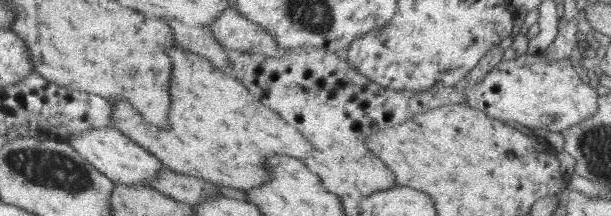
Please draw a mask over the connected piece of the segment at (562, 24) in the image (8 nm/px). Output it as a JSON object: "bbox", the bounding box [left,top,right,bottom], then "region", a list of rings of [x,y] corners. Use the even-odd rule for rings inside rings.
{"bbox":[541,16,583,61],"region":[[[578,16],[568,22],[562,21],[560,18],[556,39],[541,53],[542,58],[546,61],[556,61],[572,57],[576,49],[583,45],[582,34],[577,25]]]}

